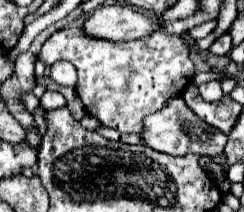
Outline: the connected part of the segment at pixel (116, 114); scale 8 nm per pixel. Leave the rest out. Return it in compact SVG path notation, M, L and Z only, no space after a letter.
M66 27L48 37L38 57L48 67L62 59L70 61L78 71L76 93L86 111L96 115L104 127L122 133L140 133L144 115L164 107L164 99L176 93L182 95L188 81L194 77L194 65L186 43L182 37L166 31L156 31L136 41L108 43L102 39L84 39L78 27Z

